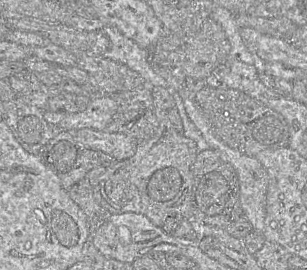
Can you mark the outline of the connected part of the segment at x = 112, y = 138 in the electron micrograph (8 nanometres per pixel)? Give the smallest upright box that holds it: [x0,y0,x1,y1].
[74,128,139,161]

